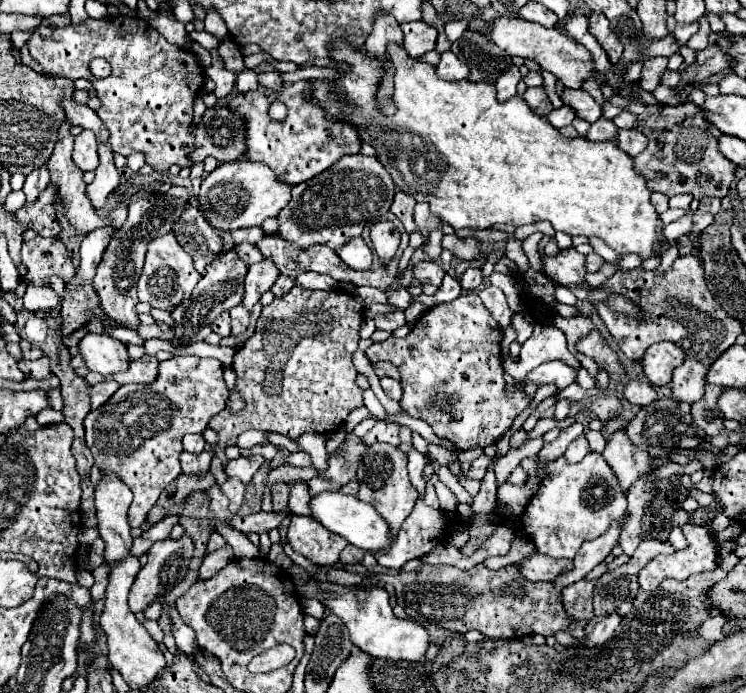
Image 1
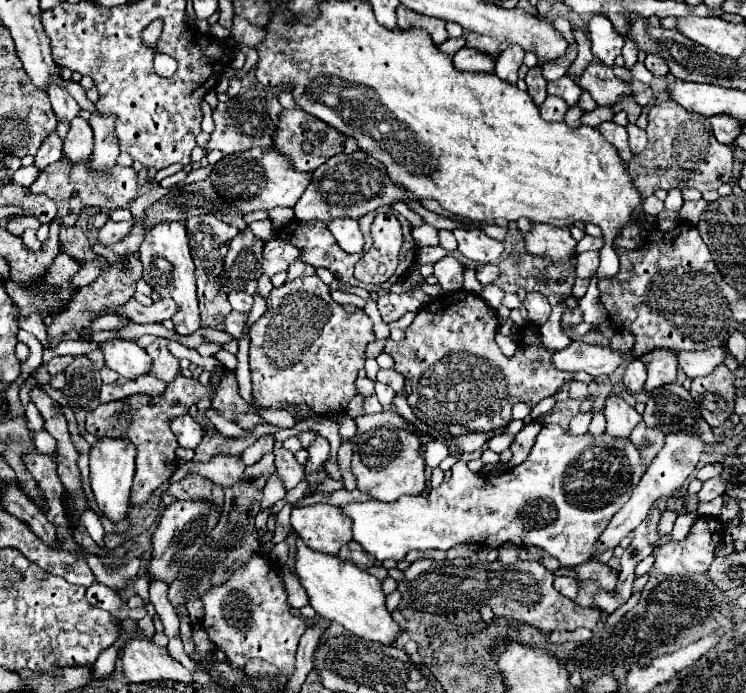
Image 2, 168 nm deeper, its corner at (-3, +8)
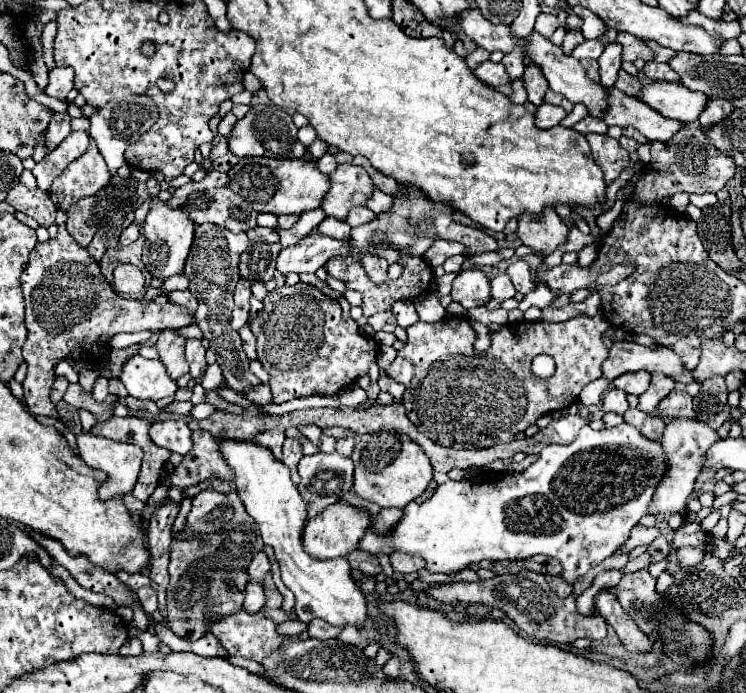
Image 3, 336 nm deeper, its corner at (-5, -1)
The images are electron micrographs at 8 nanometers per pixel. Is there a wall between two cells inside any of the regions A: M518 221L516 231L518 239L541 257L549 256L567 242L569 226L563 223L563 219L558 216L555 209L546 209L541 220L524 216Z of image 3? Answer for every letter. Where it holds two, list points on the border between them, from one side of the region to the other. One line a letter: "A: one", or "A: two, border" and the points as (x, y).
A: one

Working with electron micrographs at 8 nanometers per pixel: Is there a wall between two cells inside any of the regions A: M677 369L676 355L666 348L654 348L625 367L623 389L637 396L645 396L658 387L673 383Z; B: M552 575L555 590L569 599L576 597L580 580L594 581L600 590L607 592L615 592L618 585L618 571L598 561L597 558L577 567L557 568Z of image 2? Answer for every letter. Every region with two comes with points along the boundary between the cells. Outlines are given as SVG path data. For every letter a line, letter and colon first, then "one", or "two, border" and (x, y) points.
A: two, border (638, 357), (645, 366), (646, 371), (642, 394)
B: two, border (554, 577), (558, 575), (572, 575), (578, 581)

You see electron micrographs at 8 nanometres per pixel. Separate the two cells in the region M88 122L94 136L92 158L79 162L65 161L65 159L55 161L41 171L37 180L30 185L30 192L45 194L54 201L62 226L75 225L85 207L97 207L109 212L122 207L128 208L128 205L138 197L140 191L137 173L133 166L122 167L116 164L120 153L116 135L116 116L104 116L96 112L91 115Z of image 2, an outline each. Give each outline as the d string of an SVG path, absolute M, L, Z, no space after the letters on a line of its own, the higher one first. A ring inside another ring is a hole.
M96 112L91 115L88 122L94 136L92 151L94 169L103 171L106 168L113 168L120 153L116 135L116 116L104 116Z
M92 158L79 162L65 161L65 159L55 161L52 165L48 165L44 171L41 171L37 180L30 185L30 192L45 194L46 197L54 201L62 226L75 225L85 207L97 207L109 212L122 207L128 208L128 205L138 197L139 191L137 173L133 166L122 167L116 164L113 168L99 171L94 169Z

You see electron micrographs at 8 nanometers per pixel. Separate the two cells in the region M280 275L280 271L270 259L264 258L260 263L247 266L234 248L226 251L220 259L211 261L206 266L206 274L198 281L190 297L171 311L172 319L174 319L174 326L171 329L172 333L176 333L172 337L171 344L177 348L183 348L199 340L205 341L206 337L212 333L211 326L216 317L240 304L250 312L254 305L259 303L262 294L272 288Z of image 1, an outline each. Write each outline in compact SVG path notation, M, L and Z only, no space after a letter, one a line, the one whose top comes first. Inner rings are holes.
M234 248L226 251L220 259L211 261L206 266L206 274L198 281L190 297L171 311L172 319L174 319L174 326L171 329L172 333L176 333L171 341L174 347L183 348L199 340L205 341L206 337L212 333L213 320L222 312L229 311L241 304L244 293L243 281L247 269L247 264L239 258Z
M267 258L260 263L249 265L243 281L242 306L250 312L254 305L259 303L262 294L272 288L280 275L274 262Z

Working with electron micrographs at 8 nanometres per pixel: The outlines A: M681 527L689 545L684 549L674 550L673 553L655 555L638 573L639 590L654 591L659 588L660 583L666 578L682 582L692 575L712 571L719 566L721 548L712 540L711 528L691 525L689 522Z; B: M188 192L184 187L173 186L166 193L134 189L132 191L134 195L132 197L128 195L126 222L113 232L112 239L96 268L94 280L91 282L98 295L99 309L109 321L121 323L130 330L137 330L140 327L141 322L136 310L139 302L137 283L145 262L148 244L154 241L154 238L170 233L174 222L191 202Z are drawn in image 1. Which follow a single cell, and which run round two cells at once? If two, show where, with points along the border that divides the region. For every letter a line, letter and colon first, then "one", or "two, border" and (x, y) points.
A: one
B: one

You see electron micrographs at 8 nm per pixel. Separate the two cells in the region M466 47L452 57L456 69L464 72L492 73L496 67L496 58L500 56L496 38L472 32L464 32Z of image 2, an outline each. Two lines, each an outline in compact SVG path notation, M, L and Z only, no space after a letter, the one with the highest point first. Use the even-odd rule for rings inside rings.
M464 32L464 37L466 37L466 47L477 49L477 52L485 53L490 55L490 57L500 56L499 44L496 38L480 35L472 32Z
M463 47L452 57L456 69L464 72L492 73L496 67L496 57L477 52L477 49Z

